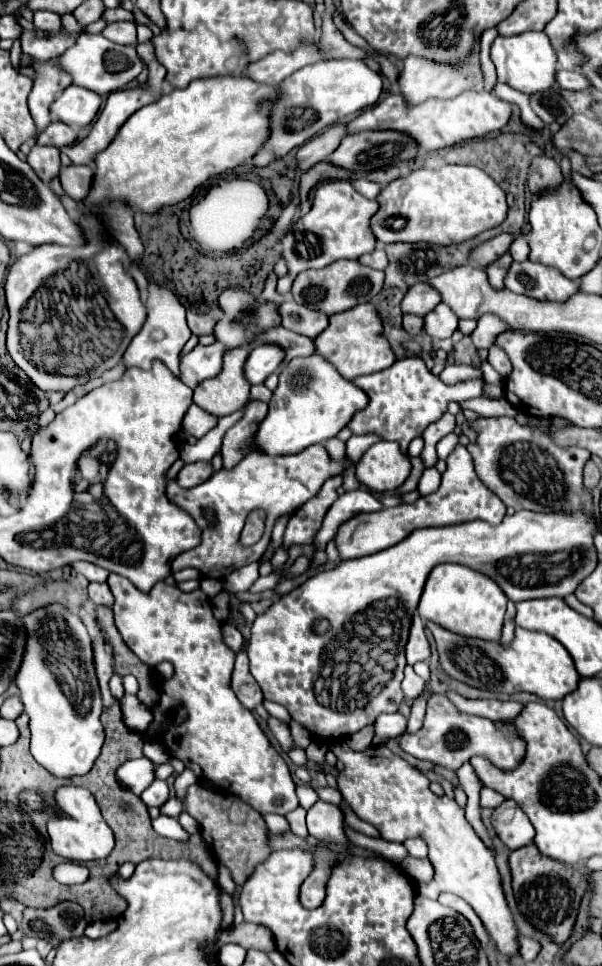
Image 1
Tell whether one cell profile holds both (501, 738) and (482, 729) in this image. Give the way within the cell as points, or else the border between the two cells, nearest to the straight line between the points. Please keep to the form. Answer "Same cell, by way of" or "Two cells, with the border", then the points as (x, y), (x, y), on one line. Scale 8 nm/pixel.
Same cell, by way of (489, 738)

